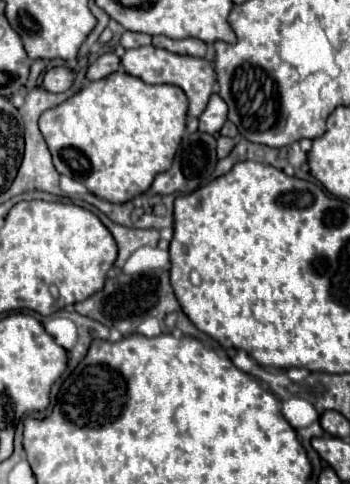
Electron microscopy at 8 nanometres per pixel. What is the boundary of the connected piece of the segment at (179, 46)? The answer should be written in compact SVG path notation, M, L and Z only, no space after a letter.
M153 36L153 46L169 50L173 54L189 54L189 56L197 56L203 58L207 44L195 38L183 38L183 40L173 40L167 36Z

